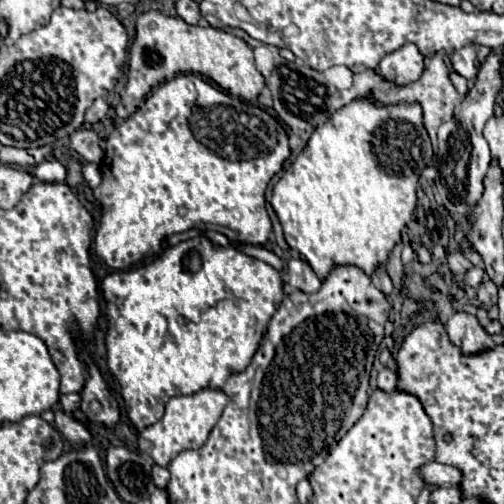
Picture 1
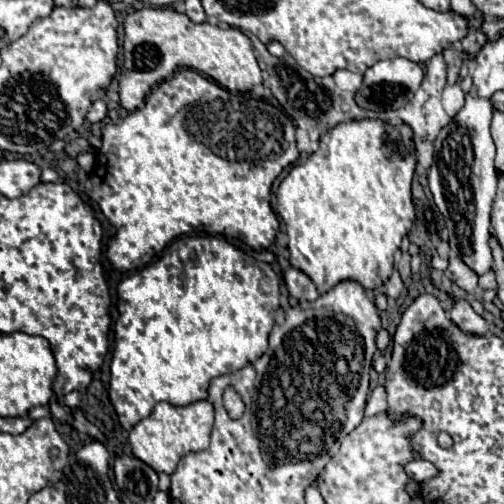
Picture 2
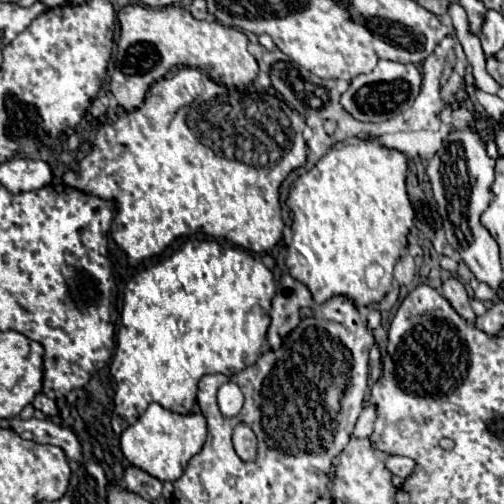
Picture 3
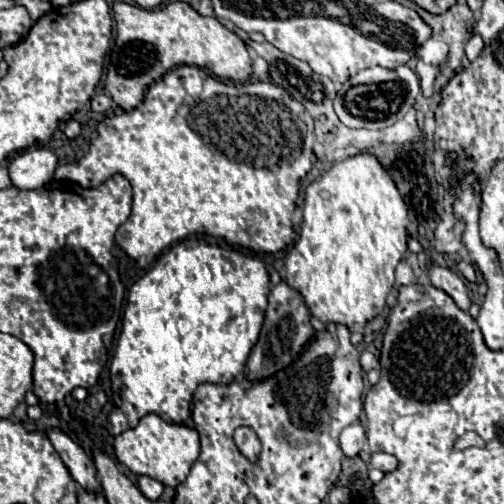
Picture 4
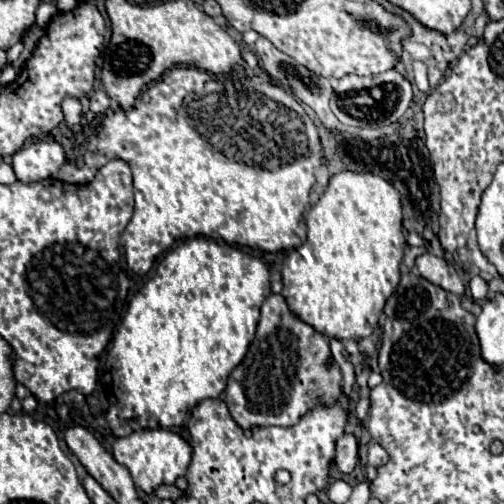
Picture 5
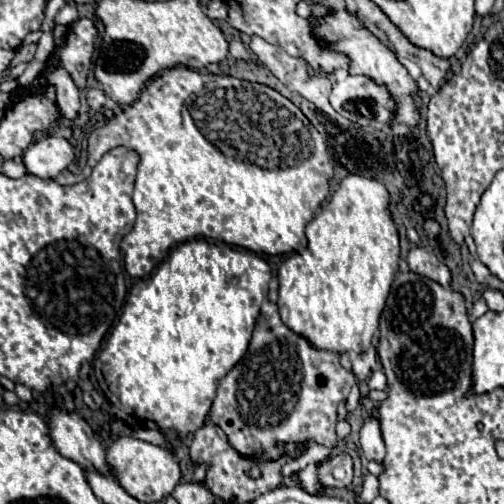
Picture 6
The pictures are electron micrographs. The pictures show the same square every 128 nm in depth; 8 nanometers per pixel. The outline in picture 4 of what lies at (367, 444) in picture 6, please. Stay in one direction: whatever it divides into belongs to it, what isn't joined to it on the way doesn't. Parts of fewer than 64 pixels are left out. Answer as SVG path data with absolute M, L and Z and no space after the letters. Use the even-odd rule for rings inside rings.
M374 452L372 458L370 458L370 466L378 468L382 472L390 472L390 470L394 470L398 466L398 460L394 456L386 454L386 452Z

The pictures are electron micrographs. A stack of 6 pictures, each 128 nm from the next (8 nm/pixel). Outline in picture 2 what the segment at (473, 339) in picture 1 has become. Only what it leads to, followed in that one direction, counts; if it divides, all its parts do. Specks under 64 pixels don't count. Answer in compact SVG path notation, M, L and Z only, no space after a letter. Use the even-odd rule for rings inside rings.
M460 298L454 300L454 304L452 304L452 308L450 308L450 318L452 318L464 332L470 332L470 334L486 334L486 332L488 332L488 326L486 326L484 318L478 316L466 300L460 300Z

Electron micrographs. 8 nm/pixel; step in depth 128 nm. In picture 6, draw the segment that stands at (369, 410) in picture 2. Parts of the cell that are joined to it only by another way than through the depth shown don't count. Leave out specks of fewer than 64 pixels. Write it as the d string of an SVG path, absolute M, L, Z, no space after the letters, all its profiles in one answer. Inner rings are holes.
M334 454L318 466L320 486L350 488L353 478L353 460L348 454Z

